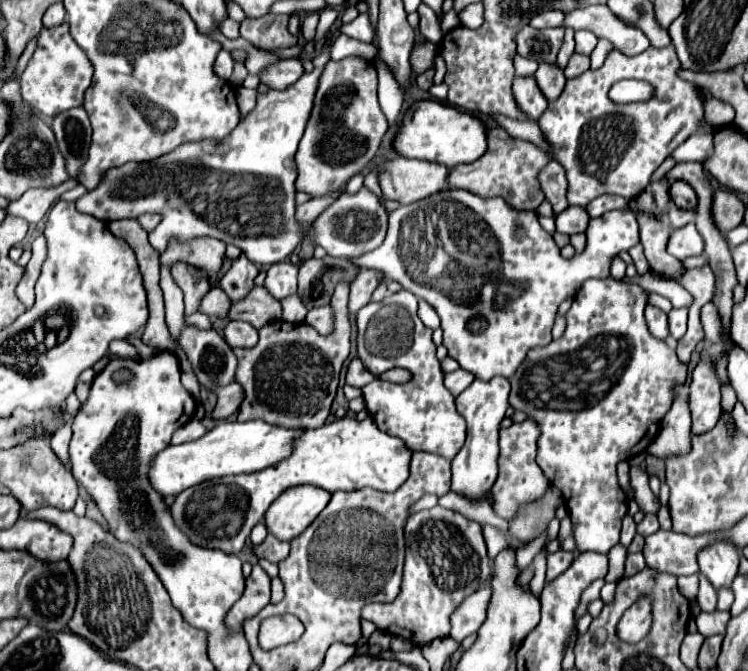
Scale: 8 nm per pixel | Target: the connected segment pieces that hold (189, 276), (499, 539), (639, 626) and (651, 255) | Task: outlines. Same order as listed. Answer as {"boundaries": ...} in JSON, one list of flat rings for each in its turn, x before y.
{"boundaries":[[[177,263,171,269,171,275,175,279,175,283,181,287,181,291,185,293,185,315,191,315,199,309,203,295,209,291,209,281,203,275,203,271,185,265,185,263]],[[491,525,483,527,483,537,485,537,491,561,493,561,493,555,499,555,501,551,505,551,505,547,509,547,509,541,505,539,505,535,499,529,495,531]],[[647,595,637,600,621,617,617,625,617,635,625,643,643,641,653,625,653,605]],[[635,211,635,215,641,227,641,245,645,247,645,257,649,261,651,273,665,279,677,279,677,275,687,269,677,257,667,253,667,243,673,227,665,219,657,219,655,215,639,211]]]}

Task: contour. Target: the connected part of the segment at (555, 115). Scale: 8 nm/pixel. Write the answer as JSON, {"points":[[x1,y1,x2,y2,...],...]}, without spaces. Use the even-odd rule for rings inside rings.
{"points":[[673,45,663,49,649,47,637,57,621,55,621,51,613,49,607,55,603,67,599,67,597,71,589,69,583,75,567,81,563,93,553,103,549,103,547,111,541,115,539,127,545,133,545,137,551,141,555,159,567,171,569,205,587,207,593,199,601,195,621,195,627,201,637,199,637,195,641,195,641,191,645,191,645,187,651,183,651,175,665,161,665,157,673,153,689,135,697,133,705,125,701,89,697,89,695,83,679,77,679,71,681,71,681,61,677,59],[623,79,647,81,653,87,651,99,639,103,625,103,625,105,613,103,609,99,609,89,613,83]]}

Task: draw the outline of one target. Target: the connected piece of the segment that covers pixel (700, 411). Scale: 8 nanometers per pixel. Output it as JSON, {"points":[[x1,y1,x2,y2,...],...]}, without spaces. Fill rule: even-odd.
{"points":[[717,343,701,353,699,365,693,369,689,385,689,409,693,417,693,433,711,431,721,415,721,383,713,371,713,355,721,355,725,345]]}

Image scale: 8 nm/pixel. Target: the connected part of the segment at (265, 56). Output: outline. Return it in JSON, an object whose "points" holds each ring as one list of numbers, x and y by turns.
{"points":[[217,33,217,39,221,41,221,45,223,45,227,51,231,51,231,49,243,49,243,51,247,53,247,59,245,59,247,71,265,71,267,65,273,65,273,63,281,61,279,55,275,55,275,53,271,53,271,51,261,51,261,49,257,49,255,45,251,45,249,41,245,41,243,37,239,37,239,39,235,39,235,41,229,41,229,39,225,39,223,35]]}

